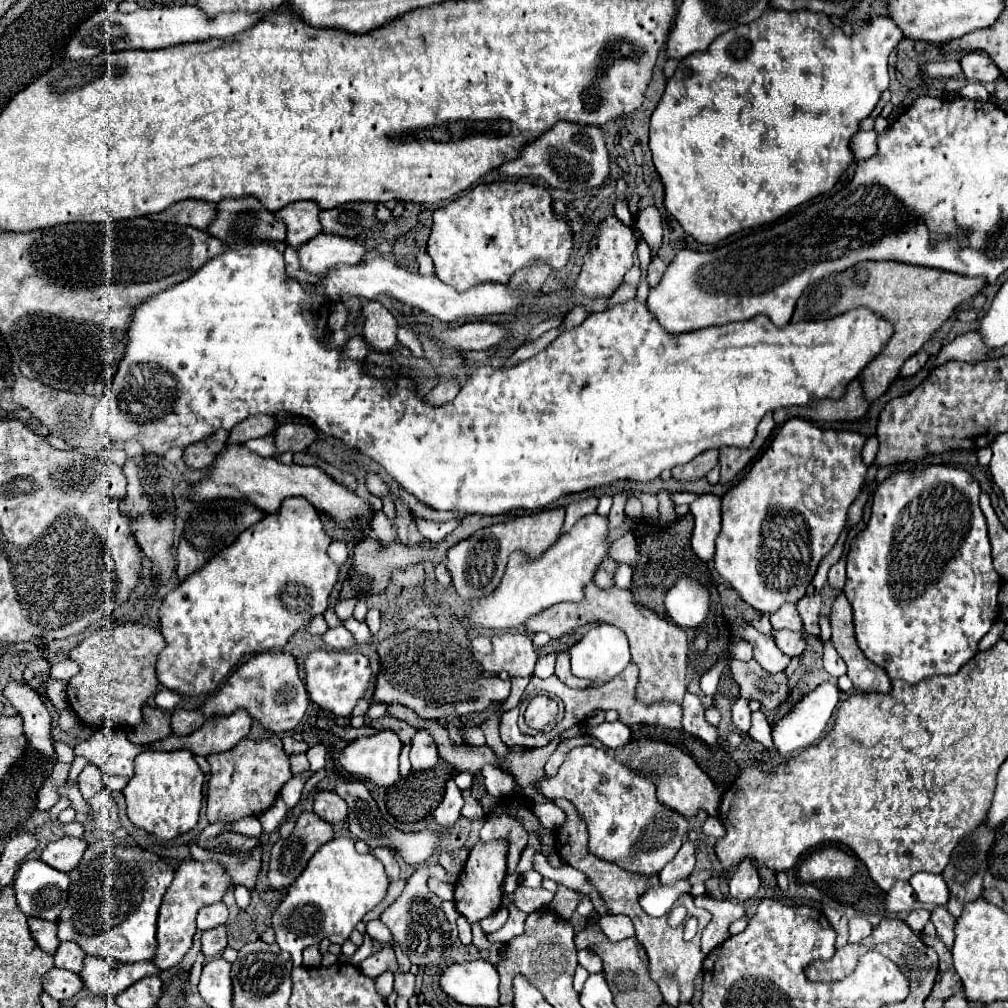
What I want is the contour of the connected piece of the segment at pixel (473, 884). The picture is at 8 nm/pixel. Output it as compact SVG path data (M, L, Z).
M477 840L469 850L469 860L455 884L455 900L453 900L459 914L463 914L469 924L481 922L483 918L499 910L503 900L503 880L507 874L507 850L509 850L507 840L493 840L493 842Z

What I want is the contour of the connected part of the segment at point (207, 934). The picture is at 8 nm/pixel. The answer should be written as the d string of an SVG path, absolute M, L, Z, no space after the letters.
M225 926L221 928L209 928L203 932L201 936L201 950L205 956L215 956L221 950L227 948L227 934L225 934Z

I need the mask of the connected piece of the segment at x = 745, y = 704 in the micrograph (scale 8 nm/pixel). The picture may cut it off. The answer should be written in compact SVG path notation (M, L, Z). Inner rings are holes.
M737 698L733 708L731 708L731 720L733 724L745 734L749 730L749 724L751 724L751 710L749 710L749 700L745 698Z

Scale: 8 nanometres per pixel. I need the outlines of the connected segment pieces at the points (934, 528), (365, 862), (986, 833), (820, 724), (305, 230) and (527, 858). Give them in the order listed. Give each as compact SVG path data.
M925 466L917 470L903 470L895 472L889 478L885 478L875 494L873 494L873 506L871 506L871 518L865 526L865 530L853 538L847 554L847 584L845 584L845 596L853 606L853 618L855 618L855 632L859 648L865 652L865 656L881 666L891 680L903 680L907 684L917 684L921 680L927 680L931 676L941 674L955 674L967 660L971 660L977 654L979 640L989 632L993 622L999 616L999 602L997 594L1001 590L1001 576L995 572L991 562L991 542L987 536L987 524L985 516L979 508L979 484L973 480L973 476L961 468L953 466Z
M337 836L329 840L315 852L307 868L303 870L303 874L287 890L285 900L273 912L273 930L277 936L279 948L289 952L295 966L299 966L299 956L305 946L319 944L323 938L329 938L333 944L343 944L349 938L349 934L355 930L357 922L361 922L367 912L371 912L377 904L383 902L383 898L387 896L387 888L389 888L389 876L383 864L375 856L359 854L353 848L353 840L347 836Z
M981 822L973 832L969 832L965 838L961 838L961 842L957 844L957 848L951 852L951 860L943 872L943 878L949 886L949 904L947 910L953 916L961 914L961 908L965 902L975 900L977 896L981 896L983 892L983 876L987 872L987 852L993 846L995 840L995 828L991 828L989 824Z
M823 682L821 686L817 686L815 690L805 694L781 720L777 720L773 724L771 736L773 736L775 748L781 754L789 754L789 752L795 752L799 748L807 748L807 746L819 742L821 732L825 730L825 726L827 726L837 702L839 702L839 694L841 694L841 690L831 682Z
M309 200L281 208L277 212L277 218L281 218L287 224L285 242L289 246L297 248L297 246L309 242L313 236L321 234L319 214L321 214L321 208L317 208L317 204L309 204Z
M529 834L529 844L527 844L527 848L525 848L525 850L523 850L523 854L521 854L521 860L519 860L519 866L517 866L517 874L523 874L523 872L533 870L531 856L535 856L535 852L537 852L535 842L539 844L539 840L535 838L535 834Z

